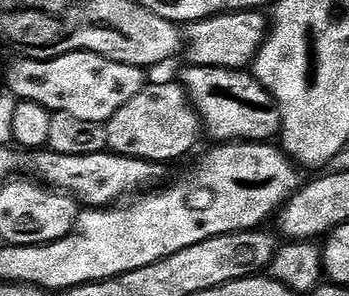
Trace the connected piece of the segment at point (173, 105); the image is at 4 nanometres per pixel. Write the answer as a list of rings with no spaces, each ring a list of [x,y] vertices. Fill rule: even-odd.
[[[151,81],[105,123],[109,153],[171,164],[197,144],[200,135],[198,114],[185,89],[177,81],[174,82]]]

